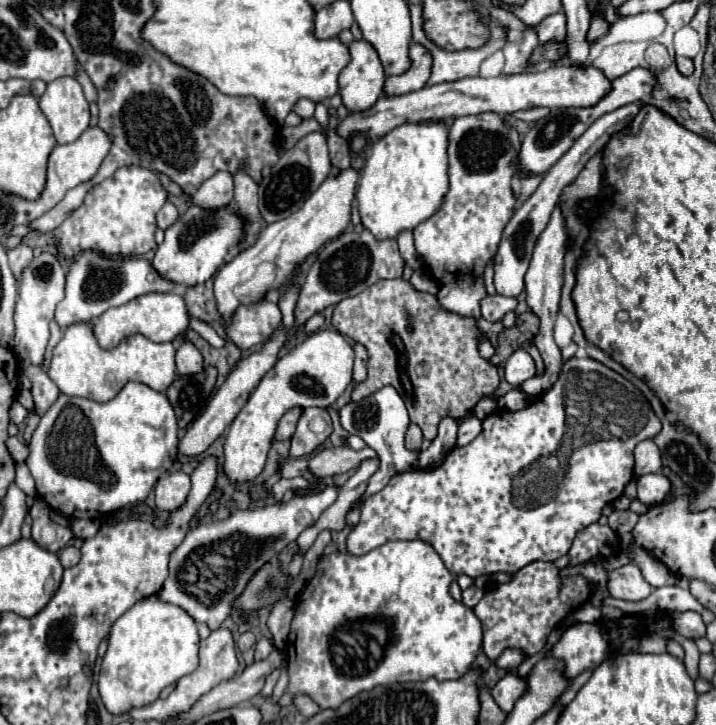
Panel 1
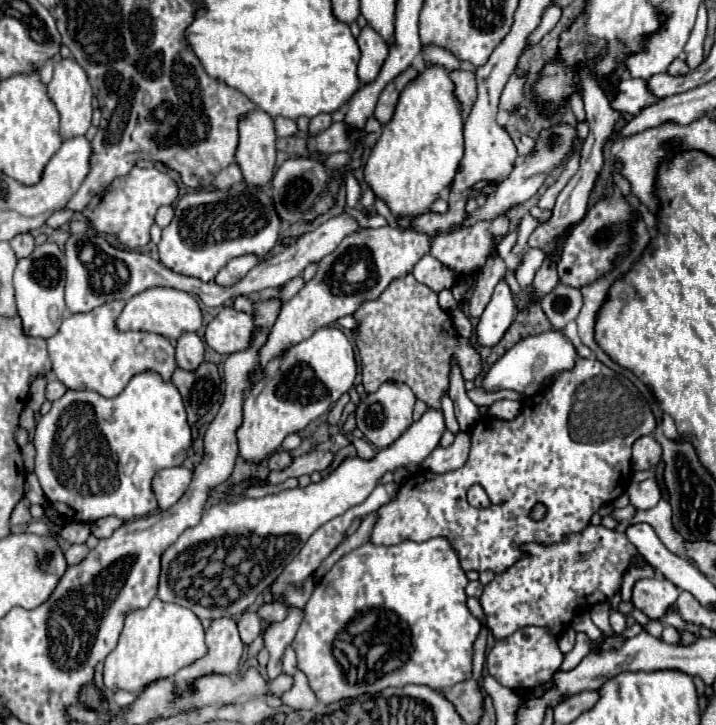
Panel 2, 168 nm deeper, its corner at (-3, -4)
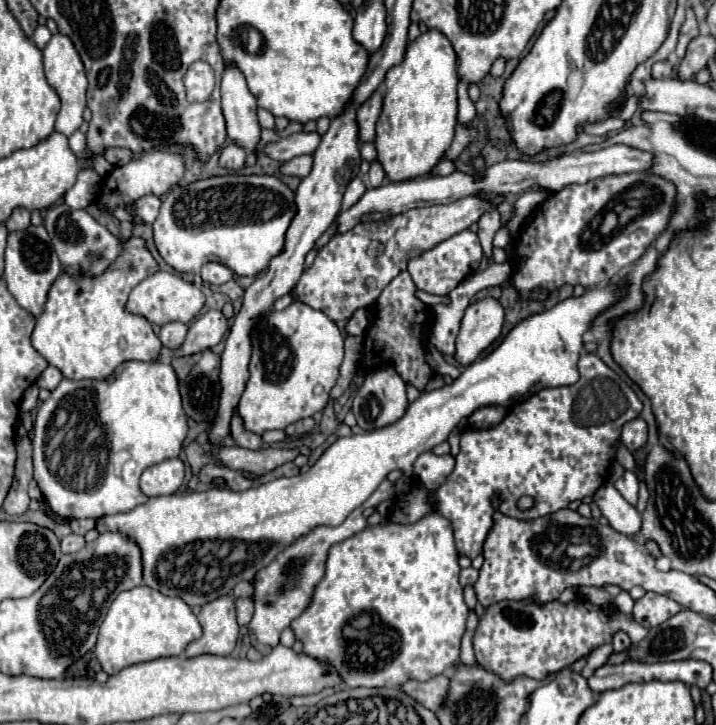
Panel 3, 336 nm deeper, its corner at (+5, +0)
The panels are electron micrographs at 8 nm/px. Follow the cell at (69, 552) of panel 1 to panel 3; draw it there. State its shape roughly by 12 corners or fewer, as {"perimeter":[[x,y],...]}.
{"perimeter":[[68,534],[62,540],[62,552],[78,552],[84,548],[84,536]]}

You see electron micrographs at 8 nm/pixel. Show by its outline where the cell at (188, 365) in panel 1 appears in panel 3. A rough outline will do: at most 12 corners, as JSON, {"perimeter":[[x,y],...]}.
{"perimeter":[[162,324],[160,340],[168,348],[184,342],[186,324]]}

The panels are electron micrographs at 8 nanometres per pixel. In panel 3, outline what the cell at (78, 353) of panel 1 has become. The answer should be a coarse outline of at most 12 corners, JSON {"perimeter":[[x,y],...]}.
{"perimeter":[[138,236],[100,276],[62,272],[32,346],[64,378],[158,360],[152,324],[126,310],[158,272]]}

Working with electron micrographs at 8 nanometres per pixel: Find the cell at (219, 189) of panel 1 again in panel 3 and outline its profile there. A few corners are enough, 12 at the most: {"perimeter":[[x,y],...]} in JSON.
{"perimeter":[[228,144],[220,150],[220,166],[238,170],[246,150]]}

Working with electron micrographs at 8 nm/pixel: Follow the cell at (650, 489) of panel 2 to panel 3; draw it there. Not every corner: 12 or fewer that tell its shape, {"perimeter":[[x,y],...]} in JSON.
{"perimeter":[[624,472],[616,480],[616,490],[626,502],[638,500],[638,478]]}

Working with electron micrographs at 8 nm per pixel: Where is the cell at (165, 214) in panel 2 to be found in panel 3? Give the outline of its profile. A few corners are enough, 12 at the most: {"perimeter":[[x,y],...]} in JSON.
{"perimeter":[[144,196],[134,202],[134,212],[152,224],[160,210],[158,196]]}

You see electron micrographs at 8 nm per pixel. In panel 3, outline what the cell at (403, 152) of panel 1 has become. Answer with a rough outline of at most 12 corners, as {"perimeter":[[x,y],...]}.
{"perimeter":[[430,28],[386,72],[378,162],[430,176],[456,128],[456,52]]}

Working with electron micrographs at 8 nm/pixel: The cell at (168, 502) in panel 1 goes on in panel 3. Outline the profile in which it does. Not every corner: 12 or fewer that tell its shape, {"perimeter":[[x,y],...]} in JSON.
{"perimeter":[[180,458],[152,464],[140,478],[146,496],[174,494],[184,480]]}

